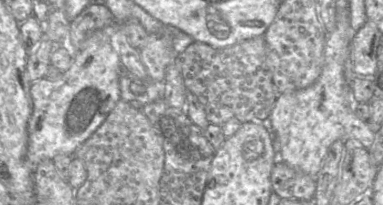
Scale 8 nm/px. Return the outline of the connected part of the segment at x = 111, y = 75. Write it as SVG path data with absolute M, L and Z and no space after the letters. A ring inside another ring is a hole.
M115 22L94 31L80 47L71 67L58 79L44 77L31 84L32 113L27 125L26 158L32 166L43 160L53 160L60 154L73 156L121 99L119 78L122 65L111 46L114 31Z

